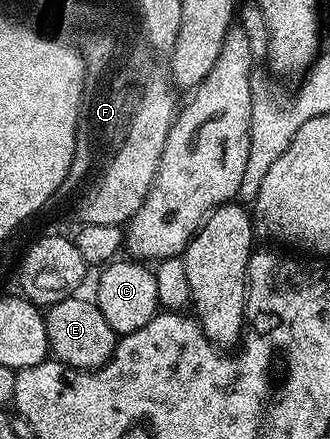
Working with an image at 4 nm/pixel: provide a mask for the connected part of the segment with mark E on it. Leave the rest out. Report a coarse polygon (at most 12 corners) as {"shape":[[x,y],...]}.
{"shape":[[90,297],[46,307],[54,361],[96,370],[117,336]]}

